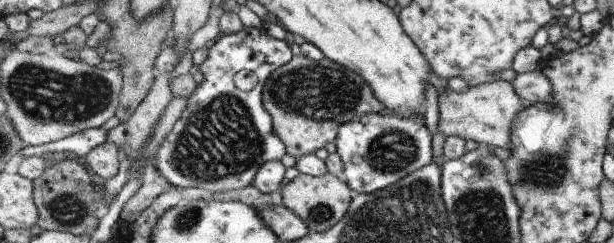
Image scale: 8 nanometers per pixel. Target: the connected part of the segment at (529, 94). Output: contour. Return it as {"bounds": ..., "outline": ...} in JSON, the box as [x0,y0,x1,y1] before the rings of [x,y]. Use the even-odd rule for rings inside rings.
{"bounds":[508,71,552,105],"outline":[[[539,71],[515,73],[514,78],[508,83],[514,87],[514,93],[523,102],[546,101],[546,105],[552,103],[552,85]]]}

